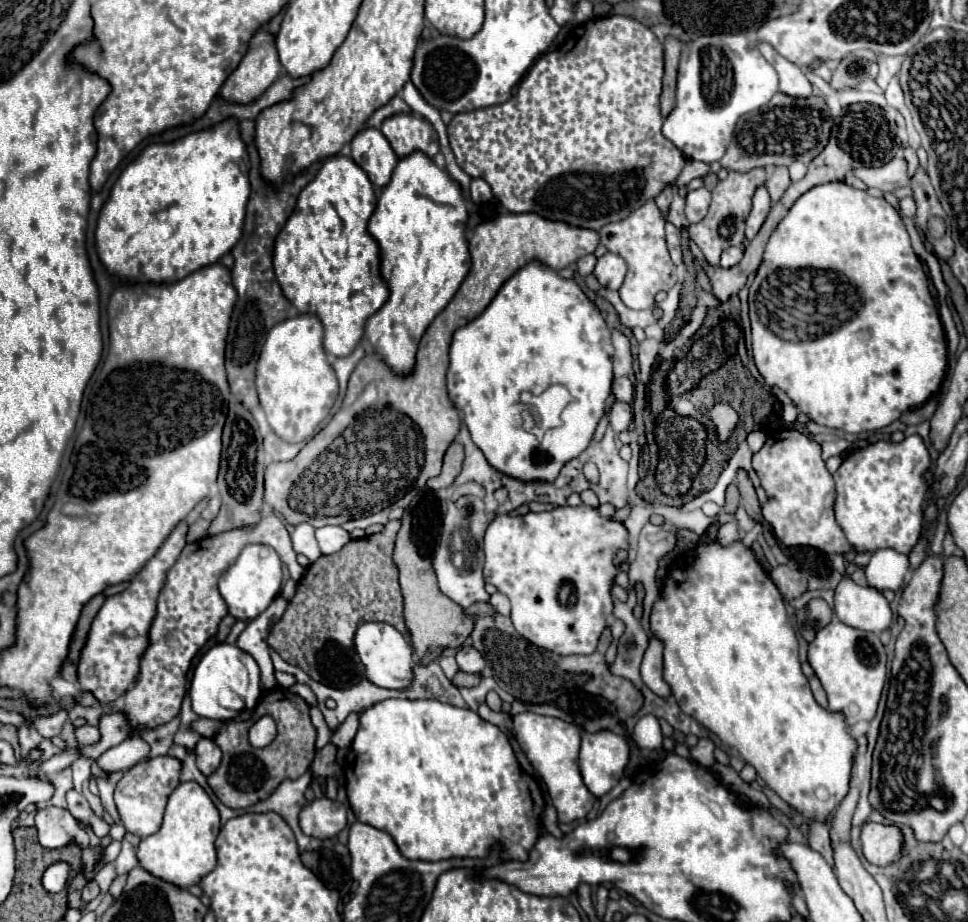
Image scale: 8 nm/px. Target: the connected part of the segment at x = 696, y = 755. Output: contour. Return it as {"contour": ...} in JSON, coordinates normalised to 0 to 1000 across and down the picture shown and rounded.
{"contour":[[[722,800],[720,809],[714,811],[714,822],[716,822],[720,829],[732,833],[732,831],[739,826],[737,813],[739,813],[739,807],[737,807],[735,800]]]}

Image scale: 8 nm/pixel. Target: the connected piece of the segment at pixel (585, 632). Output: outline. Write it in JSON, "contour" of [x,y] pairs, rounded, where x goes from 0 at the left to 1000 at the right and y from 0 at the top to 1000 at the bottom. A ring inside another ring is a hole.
{"contour":[[[619,547],[619,549],[596,549],[596,551],[588,551],[588,549],[577,549],[569,555],[546,555],[544,560],[513,560],[503,577],[501,577],[501,616],[499,616],[499,623],[501,623],[501,631],[509,633],[515,642],[520,642],[526,651],[528,651],[528,672],[530,672],[530,679],[532,683],[544,692],[549,698],[557,701],[557,703],[563,703],[563,705],[569,705],[573,709],[580,709],[580,711],[592,711],[592,709],[611,709],[615,707],[617,703],[617,694],[621,690],[621,685],[625,683],[627,679],[627,668],[631,668],[633,664],[633,646],[631,646],[631,638],[635,633],[635,625],[639,620],[648,620],[650,614],[648,610],[644,610],[642,614],[635,614],[635,603],[639,597],[650,597],[650,577],[648,573],[644,570],[644,566],[635,564],[635,551],[631,547]]]}

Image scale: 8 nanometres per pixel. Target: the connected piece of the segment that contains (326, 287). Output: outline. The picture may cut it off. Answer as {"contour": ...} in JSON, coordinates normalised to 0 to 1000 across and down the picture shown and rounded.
{"contour":[[[379,139],[365,150],[363,171],[348,169],[344,174],[334,176],[325,195],[321,195],[311,206],[305,230],[299,234],[296,243],[288,252],[284,260],[284,273],[282,273],[286,306],[294,323],[307,334],[309,341],[323,341],[332,347],[336,356],[336,369],[334,369],[336,382],[348,388],[361,386],[367,380],[367,375],[375,367],[375,354],[379,345],[385,343],[402,323],[402,312],[392,295],[392,267],[379,252],[379,241],[383,232],[387,230],[387,221],[389,221],[387,208],[392,210],[392,206],[404,195],[404,187],[408,184],[408,178],[412,176],[404,156],[389,139]]]}

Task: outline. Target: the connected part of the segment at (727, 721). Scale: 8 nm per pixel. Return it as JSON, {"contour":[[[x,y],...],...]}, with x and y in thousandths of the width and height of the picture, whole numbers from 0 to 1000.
{"contour":[[[737,588],[737,590],[720,592],[708,605],[704,605],[704,610],[697,616],[693,616],[691,625],[687,627],[683,651],[677,653],[677,657],[675,657],[673,683],[687,698],[687,738],[693,744],[693,753],[701,761],[704,770],[708,774],[716,777],[720,783],[724,783],[737,796],[741,796],[747,803],[747,807],[759,811],[768,820],[768,824],[782,835],[782,842],[786,842],[792,848],[792,852],[807,868],[811,868],[819,879],[830,883],[834,889],[854,892],[854,887],[863,881],[863,876],[869,872],[869,868],[877,859],[879,833],[881,833],[881,824],[883,824],[883,816],[885,816],[885,803],[877,796],[875,781],[871,779],[869,772],[858,772],[858,770],[854,770],[854,768],[850,768],[842,761],[842,757],[838,753],[838,746],[836,746],[836,740],[834,740],[834,735],[827,727],[827,718],[825,718],[825,711],[823,711],[823,692],[821,692],[821,685],[819,685],[819,681],[813,672],[813,662],[811,662],[809,646],[805,644],[805,640],[796,631],[796,627],[788,620],[788,616],[780,607],[778,599],[774,594],[770,594],[765,588],[759,588],[751,594]]]}

